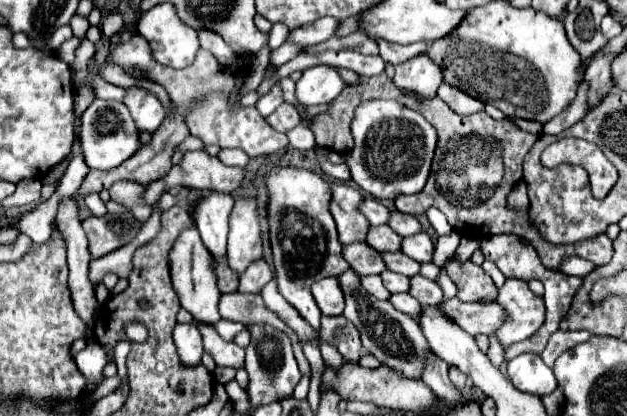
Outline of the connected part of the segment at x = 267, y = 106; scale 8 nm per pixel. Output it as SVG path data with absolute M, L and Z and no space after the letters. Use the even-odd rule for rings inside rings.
M275 84L267 96L259 98L259 102L257 102L257 110L259 110L261 116L269 116L279 104L283 104L283 100L281 100L281 90L279 90L277 84Z

